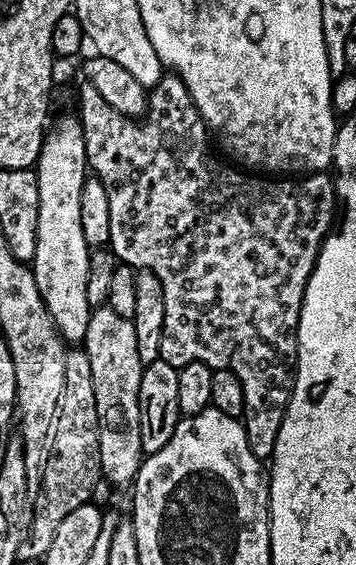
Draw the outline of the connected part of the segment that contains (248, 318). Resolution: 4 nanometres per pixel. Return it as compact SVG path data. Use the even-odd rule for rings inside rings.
M172 73L162 74L153 88L148 92L148 110L142 119L129 118L117 112L99 95L90 83L81 83L81 92L77 95L76 114L81 121L83 141L85 142L85 162L88 170L99 181L103 181L103 189L107 189L107 202L111 204L111 237L107 247L124 266L137 271L150 271L159 277L159 285L163 285L163 341L159 358L167 361L167 365L180 369L183 365L191 365L191 361L206 363L218 371L230 371L239 377L243 385L246 408L253 409L257 403L257 419L247 423L247 445L251 445L251 453L262 461L272 460L275 441L279 437L279 425L283 425L285 410L297 380L297 326L301 316L301 306L305 296L305 286L309 280L308 273L317 264L317 254L321 252L321 243L329 234L335 223L335 208L338 206L335 183L328 174L310 173L304 177L258 177L246 173L228 162L220 163L209 148L211 135L197 111L189 90L183 81ZM302 271L298 279L284 279L285 274L293 275Z

